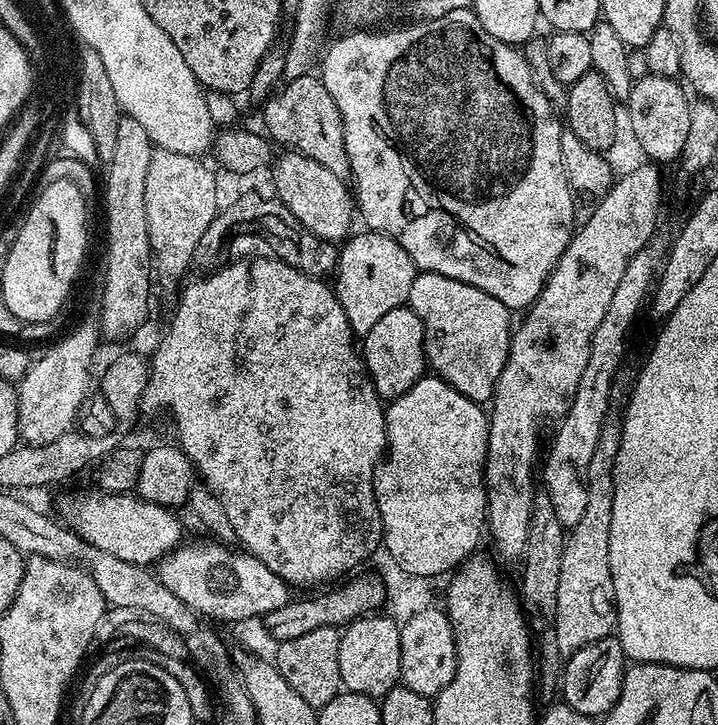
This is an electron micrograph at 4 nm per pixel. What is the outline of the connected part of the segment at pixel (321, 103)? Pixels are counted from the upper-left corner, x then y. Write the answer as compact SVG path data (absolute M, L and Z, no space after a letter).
M309 74L287 81L279 91L264 101L262 111L264 124L268 127L267 135L277 145L285 144L285 149L314 158L314 162L326 166L330 174L338 174L342 178L349 175L350 162L344 145L342 114L338 114L338 106L334 98L330 98L330 90L326 90L319 75Z

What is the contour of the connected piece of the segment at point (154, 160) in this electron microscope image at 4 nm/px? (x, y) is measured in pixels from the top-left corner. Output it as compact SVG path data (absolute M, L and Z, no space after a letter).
M156 148L151 156L150 166L146 172L146 187L143 195L146 202L147 233L150 236L151 250L153 252L154 266L157 277L178 278L186 270L189 271L192 256L202 234L210 226L219 213L218 184L213 172L199 157L177 154L173 151Z

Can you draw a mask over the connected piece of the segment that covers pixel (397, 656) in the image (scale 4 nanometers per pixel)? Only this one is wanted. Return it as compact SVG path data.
M385 614L363 616L341 631L338 646L338 670L341 685L347 691L363 696L382 698L391 688L400 684L402 666L402 638L400 624Z

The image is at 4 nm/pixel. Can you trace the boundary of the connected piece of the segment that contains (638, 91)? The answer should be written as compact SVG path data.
M648 73L633 81L627 98L633 129L644 148L646 156L655 163L677 161L686 144L687 131L690 130L690 96L678 84L675 77Z

